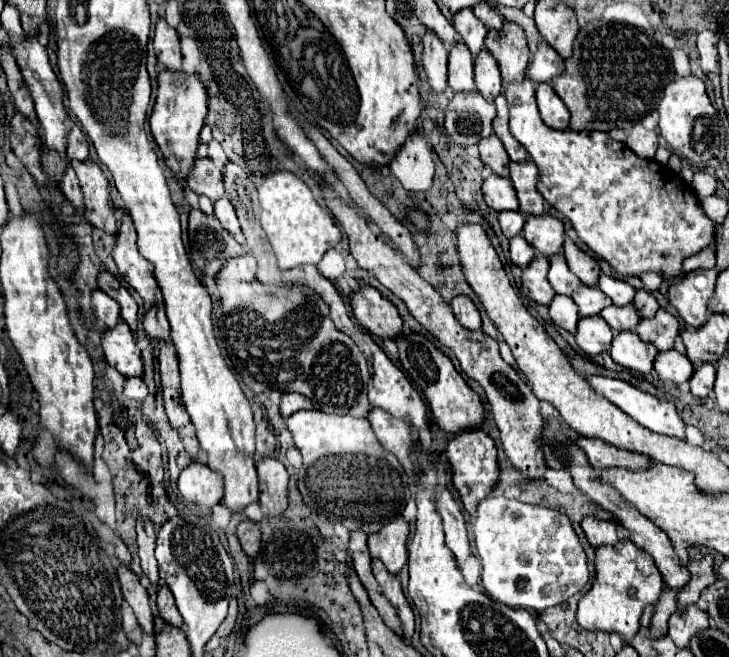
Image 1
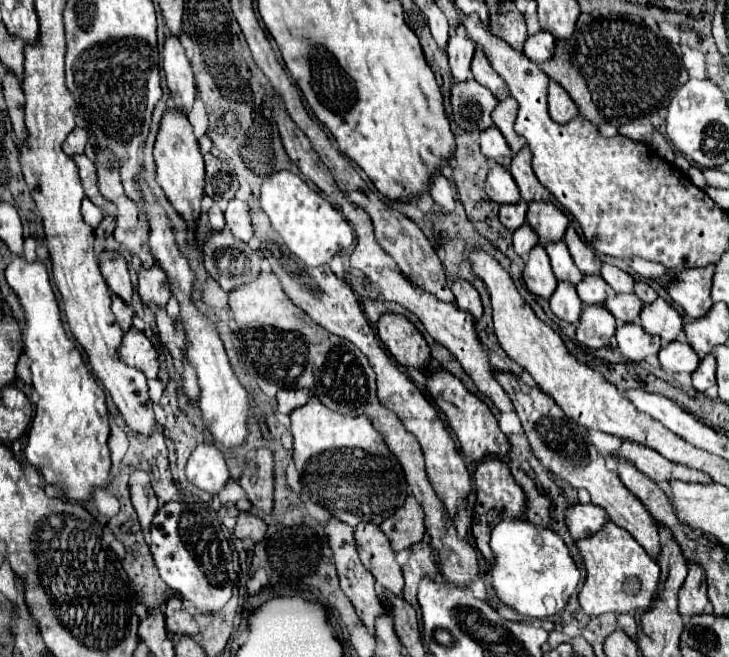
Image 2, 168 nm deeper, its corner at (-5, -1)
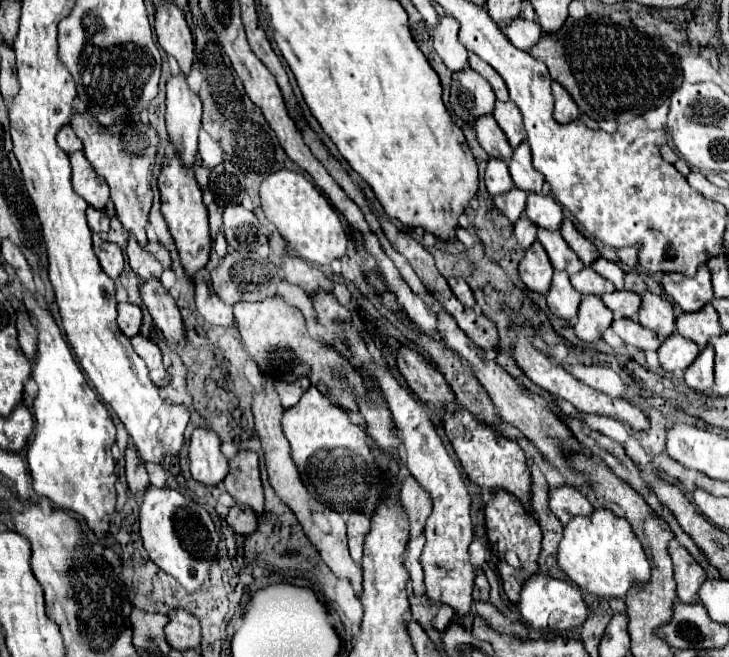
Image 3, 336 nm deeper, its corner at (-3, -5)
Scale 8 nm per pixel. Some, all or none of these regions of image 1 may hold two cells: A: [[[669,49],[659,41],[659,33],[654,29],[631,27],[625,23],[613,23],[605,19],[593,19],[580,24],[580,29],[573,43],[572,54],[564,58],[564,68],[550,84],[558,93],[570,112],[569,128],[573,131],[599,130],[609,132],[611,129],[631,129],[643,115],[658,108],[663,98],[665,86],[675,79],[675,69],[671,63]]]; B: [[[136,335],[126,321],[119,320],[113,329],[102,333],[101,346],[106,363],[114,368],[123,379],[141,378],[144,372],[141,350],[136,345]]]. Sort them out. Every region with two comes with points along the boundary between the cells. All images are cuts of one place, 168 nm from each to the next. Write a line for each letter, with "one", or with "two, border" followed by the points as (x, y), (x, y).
A: one
B: one

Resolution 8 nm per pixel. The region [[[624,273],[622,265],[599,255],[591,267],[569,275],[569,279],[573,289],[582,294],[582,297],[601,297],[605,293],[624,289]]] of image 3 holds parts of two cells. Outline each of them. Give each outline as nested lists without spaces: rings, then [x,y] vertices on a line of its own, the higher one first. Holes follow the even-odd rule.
[[[599,255],[599,258],[596,261],[592,262],[592,270],[603,276],[603,278],[608,279],[612,282],[616,290],[624,289],[624,271],[622,265],[616,264],[616,262],[611,262],[606,258],[602,258]]]
[[[585,267],[580,273],[569,275],[569,279],[573,289],[582,294],[582,297],[601,297],[616,290],[612,282],[600,276],[591,267]]]

